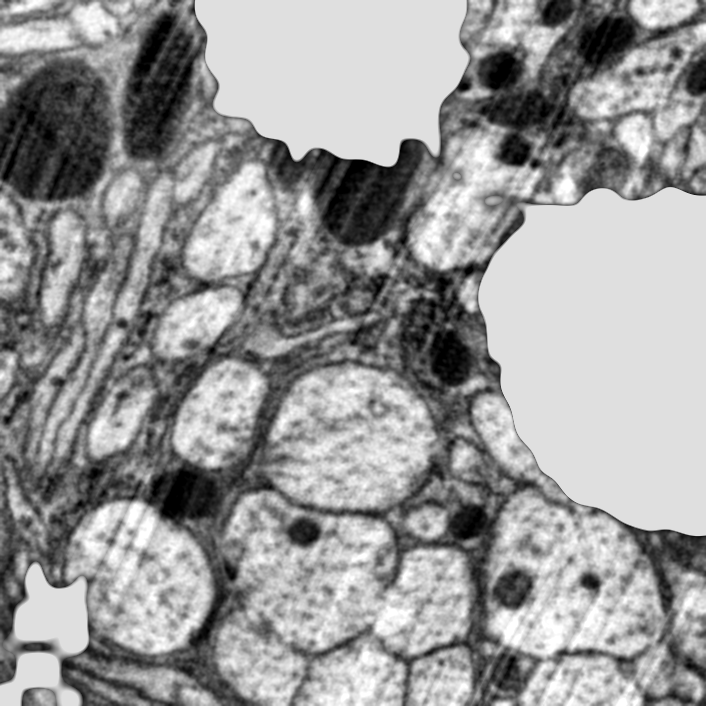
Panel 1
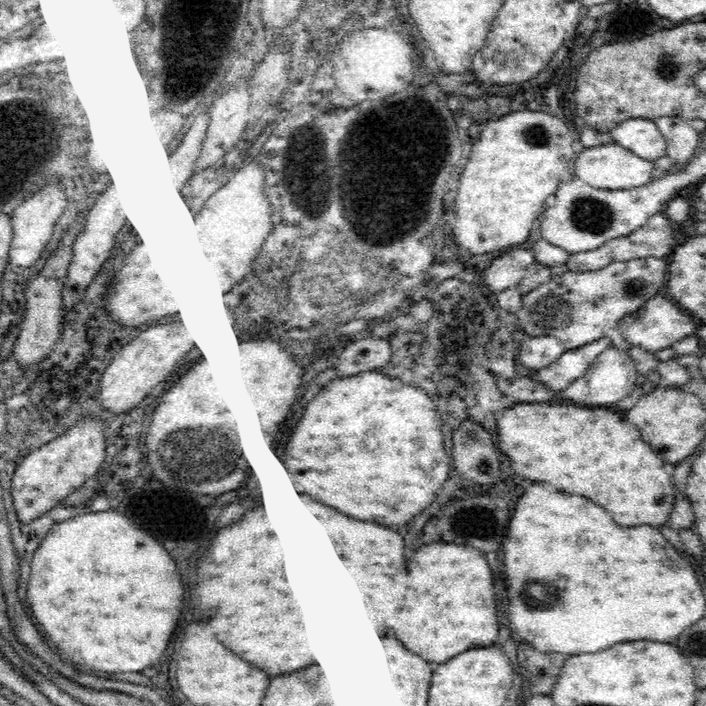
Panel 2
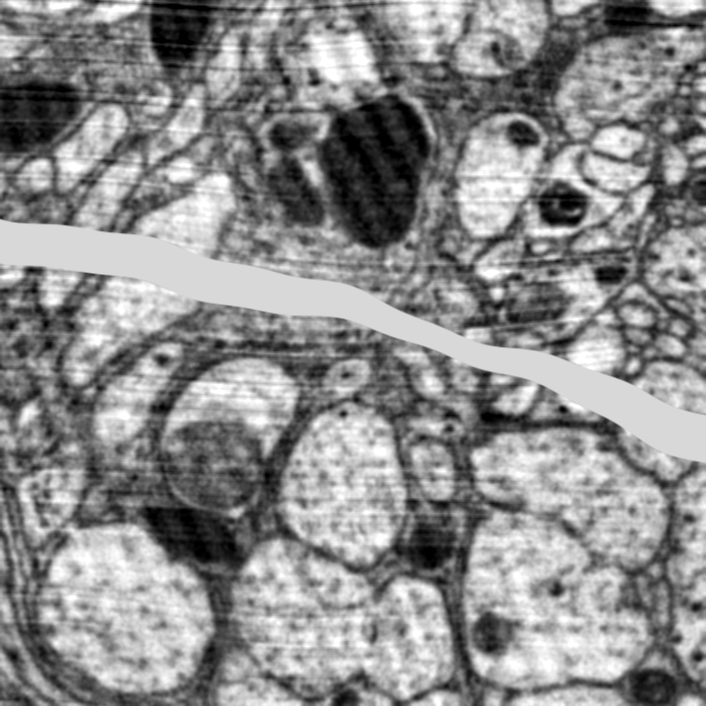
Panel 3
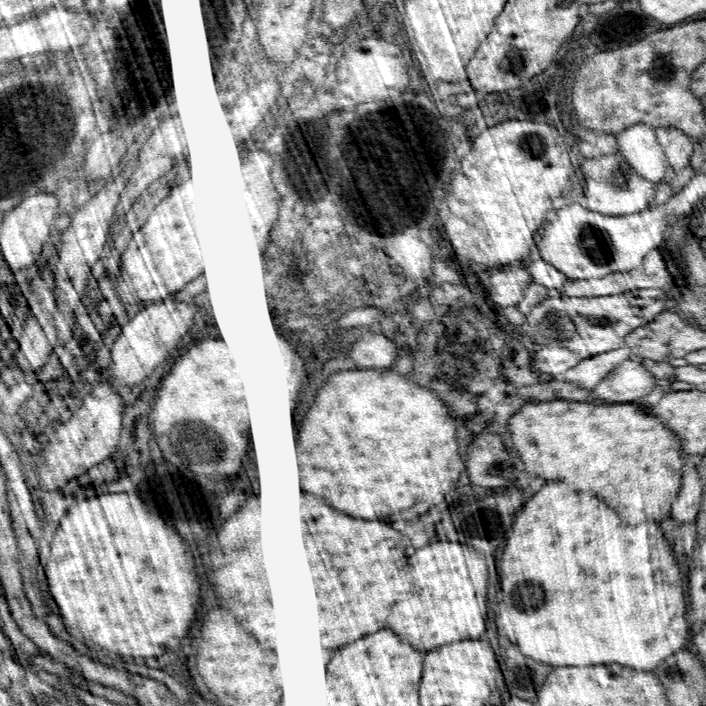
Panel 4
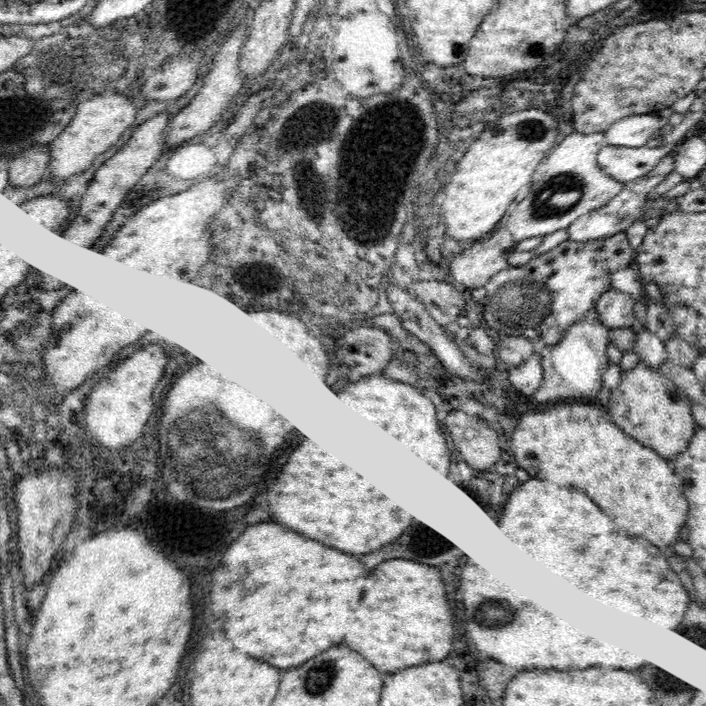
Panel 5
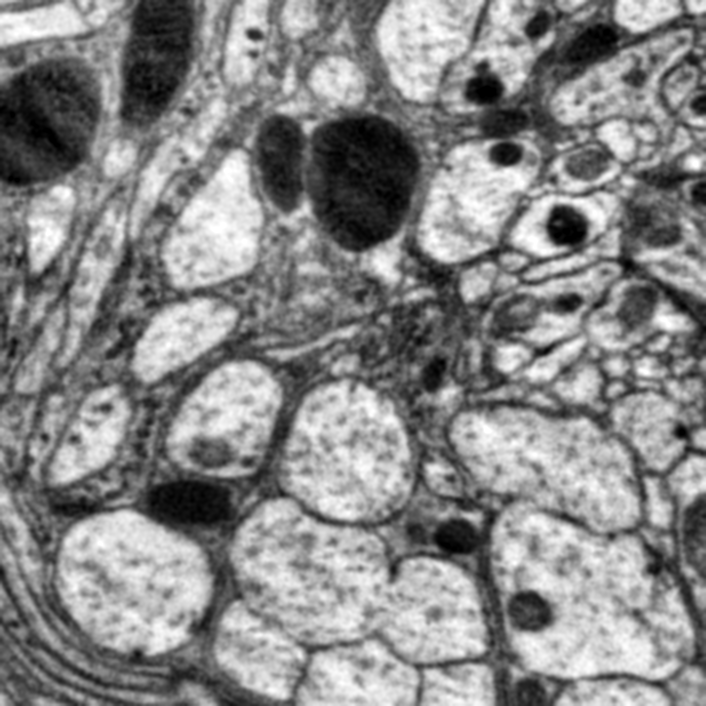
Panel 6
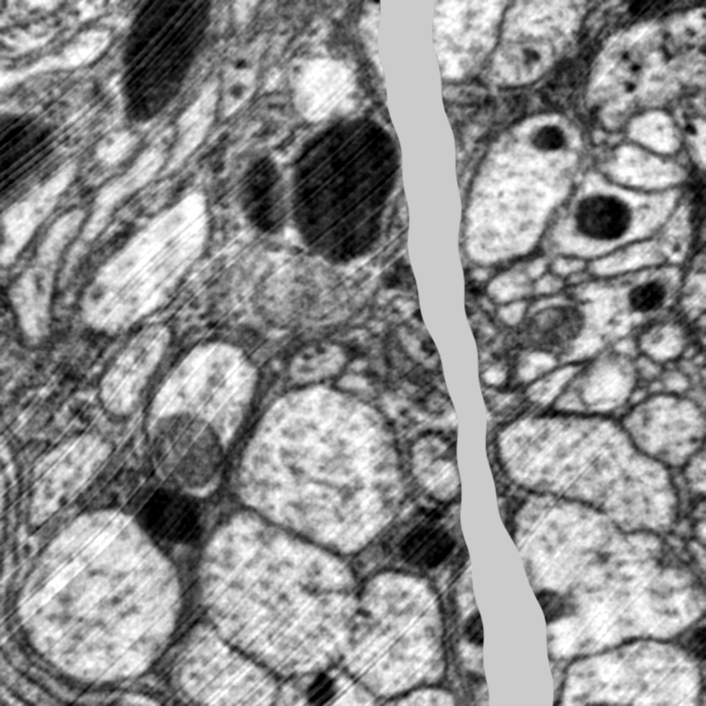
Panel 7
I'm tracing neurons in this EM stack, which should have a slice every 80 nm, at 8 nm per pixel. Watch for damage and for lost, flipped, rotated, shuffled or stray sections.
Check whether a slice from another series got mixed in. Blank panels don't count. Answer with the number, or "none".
none

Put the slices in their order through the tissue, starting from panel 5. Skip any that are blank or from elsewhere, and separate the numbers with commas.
5, 3, 7, 2, 4, 6, 1

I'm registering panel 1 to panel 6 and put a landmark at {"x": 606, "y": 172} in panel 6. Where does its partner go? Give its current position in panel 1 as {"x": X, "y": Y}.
{"x": 620, "y": 187}

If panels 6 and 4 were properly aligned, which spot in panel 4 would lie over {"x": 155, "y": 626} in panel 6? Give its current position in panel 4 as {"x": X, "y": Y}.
{"x": 141, "y": 625}

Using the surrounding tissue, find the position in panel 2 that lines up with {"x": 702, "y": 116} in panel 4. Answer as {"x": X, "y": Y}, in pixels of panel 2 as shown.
{"x": 705, "y": 108}

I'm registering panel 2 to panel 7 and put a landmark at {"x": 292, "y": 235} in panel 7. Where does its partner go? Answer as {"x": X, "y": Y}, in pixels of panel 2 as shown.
{"x": 338, "y": 226}

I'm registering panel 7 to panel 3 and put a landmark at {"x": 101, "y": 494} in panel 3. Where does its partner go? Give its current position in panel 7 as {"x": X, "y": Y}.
{"x": 101, "y": 478}

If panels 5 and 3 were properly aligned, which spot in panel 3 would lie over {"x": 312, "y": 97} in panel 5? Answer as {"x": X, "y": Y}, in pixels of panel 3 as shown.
{"x": 283, "y": 112}

